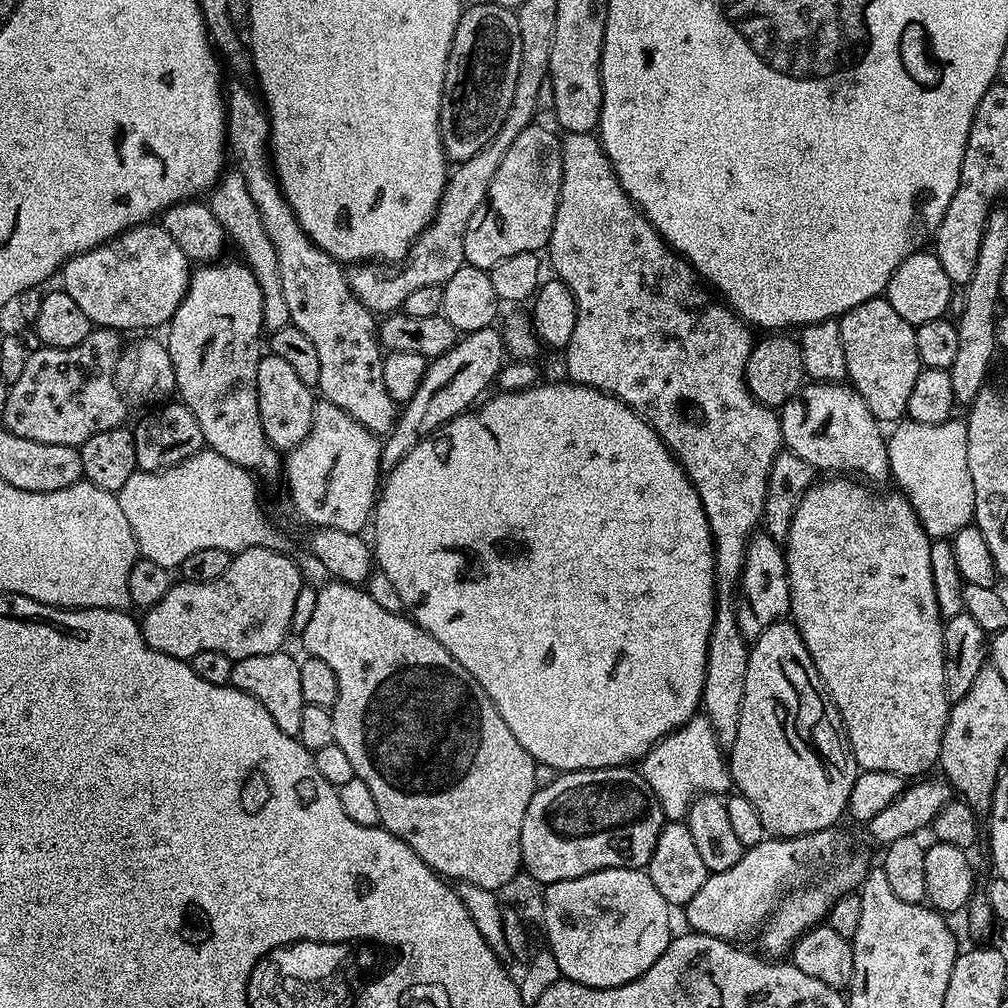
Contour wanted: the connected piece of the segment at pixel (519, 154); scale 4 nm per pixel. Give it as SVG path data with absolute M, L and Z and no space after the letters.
M534 122L518 138L514 138L514 146L506 150L506 158L502 158L502 166L498 166L498 174L494 174L494 182L490 182L490 190L486 194L484 204L474 210L474 218L466 226L464 239L464 258L471 267L489 269L494 262L502 262L502 258L510 258L510 254L523 252L539 253L547 249L548 239L554 226L556 207L560 197L562 182L562 150L561 137L555 136L540 122Z

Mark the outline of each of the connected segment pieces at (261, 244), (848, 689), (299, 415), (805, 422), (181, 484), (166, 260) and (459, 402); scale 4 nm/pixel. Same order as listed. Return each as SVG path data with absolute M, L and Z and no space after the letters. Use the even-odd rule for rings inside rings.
M228 170L217 180L206 200L208 209L218 218L224 227L225 237L232 240L244 251L243 263L254 274L258 282L258 290L262 290L262 318L265 329L269 333L277 332L291 325L290 310L286 306L286 298L282 295L282 278L278 275L278 254L274 251L274 242L270 242L270 234L266 234L266 226L262 226L262 214L258 214L258 206L254 206L254 198L250 198L250 190L246 190L246 182L242 174Z
M824 478L806 490L794 518L790 522L788 539L784 548L784 561L790 578L790 620L795 624L810 658L824 683L828 697L834 702L848 735L848 745L856 759L857 769L886 770L905 778L920 778L931 768L937 767L942 746L942 734L946 730L950 701L944 684L944 620L938 610L938 598L934 598L934 577L930 574L930 546L933 537L926 534L912 504L899 491L893 490L885 496L871 496L863 483L852 478Z
M271 354L261 355L258 362L258 418L262 420L262 430L266 438L277 450L291 450L299 446L302 438L312 425L314 410L318 403L313 389L298 378L283 358ZM312 395L314 397L312 397Z
M805 383L798 394L779 409L778 415L784 435L783 447L798 454L798 458L806 458L814 470L821 468L824 474L865 476L860 477L865 481L889 479L888 441L885 433L880 433L881 421L870 414L870 406L862 402L851 383Z
M201 450L161 472L138 470L130 474L130 478L126 478L126 486L120 488L118 495L122 514L126 514L130 530L134 530L139 555L150 562L158 562L158 566L176 570L182 562L186 562L189 554L194 554L194 550L226 550L233 554L251 548L273 548L282 553L289 551L287 534L279 532L260 509L255 482L249 469L230 462L230 458L222 458L222 454L217 452Z
M149 222L139 224L136 228L127 228L121 236L116 236L97 248L71 256L62 269L62 291L70 294L74 302L78 302L78 306L86 314L86 318L92 320L93 325L117 330L163 329L186 294L189 275L190 261L186 254L182 254L178 242L174 242L174 238L170 238L170 234L166 234L166 230L159 223Z
M495 327L461 335L456 344L446 350L446 354L431 357L418 390L414 390L414 398L399 409L395 424L383 437L380 446L381 473L394 470L394 466L398 466L398 462L414 450L422 438L469 411L489 391L487 388L494 384L505 363L504 338Z

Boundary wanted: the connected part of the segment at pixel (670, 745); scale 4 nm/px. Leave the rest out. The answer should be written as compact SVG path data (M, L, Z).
M703 714L693 716L681 728L663 736L639 761L638 770L646 778L650 790L654 790L668 822L687 821L688 811L698 796L724 794L733 787L725 749L720 747L708 717Z

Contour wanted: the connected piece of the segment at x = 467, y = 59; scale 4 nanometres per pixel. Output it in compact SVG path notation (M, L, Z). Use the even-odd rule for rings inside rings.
M494 2L465 7L460 14L458 30L454 30L440 107L440 137L444 155L449 161L474 158L474 154L478 154L478 150L482 150L494 138L494 134L498 134L510 110L514 86L518 86L518 66L521 62L522 34L518 34L518 18L513 9L503 8Z

